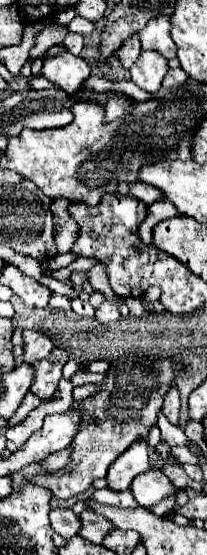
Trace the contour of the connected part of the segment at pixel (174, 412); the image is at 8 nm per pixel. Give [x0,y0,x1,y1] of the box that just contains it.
[163,386,181,426]

